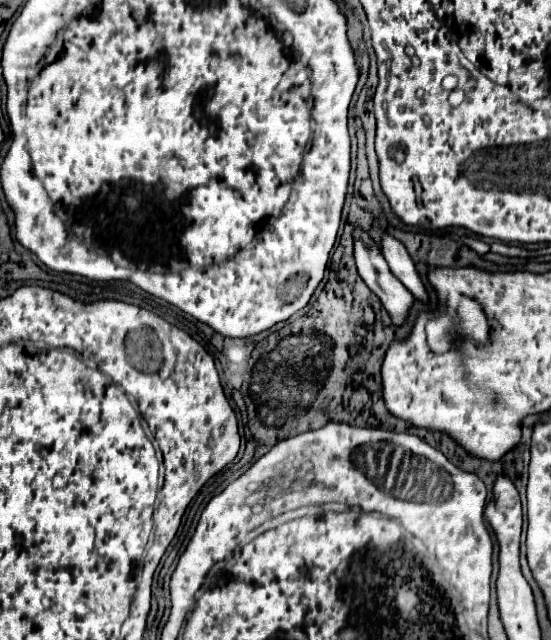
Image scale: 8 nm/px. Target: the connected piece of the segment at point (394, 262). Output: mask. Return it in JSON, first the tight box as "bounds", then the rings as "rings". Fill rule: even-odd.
{"bounds":[382,236,428,302],"rings":[[[384,236],[382,240],[382,254],[392,270],[392,274],[420,300],[420,302],[428,302],[428,292],[418,276],[418,270],[412,262],[412,258],[408,256],[406,248],[392,236]]]}

